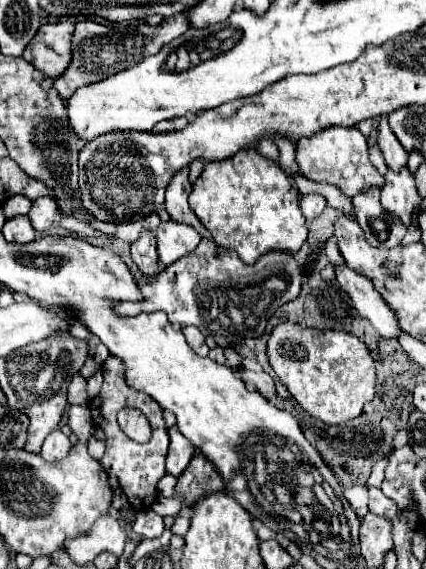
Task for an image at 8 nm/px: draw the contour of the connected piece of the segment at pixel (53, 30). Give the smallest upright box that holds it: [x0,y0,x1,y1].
[23,22,73,80]

